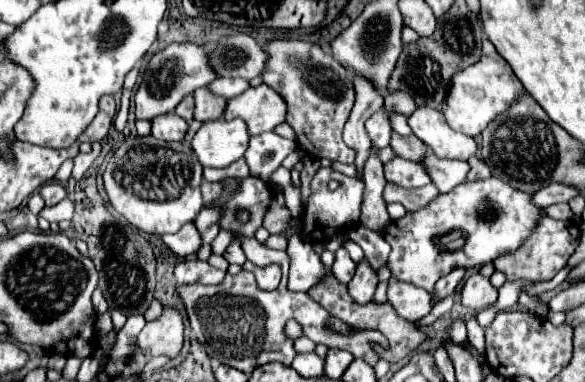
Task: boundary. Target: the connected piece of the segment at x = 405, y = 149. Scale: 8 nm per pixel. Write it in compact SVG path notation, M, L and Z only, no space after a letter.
M396 132L392 134L392 142L390 142L392 150L402 156L402 158L408 158L408 160L414 160L414 162L422 162L422 158L428 154L428 148L412 134L408 138L402 138L398 136Z

